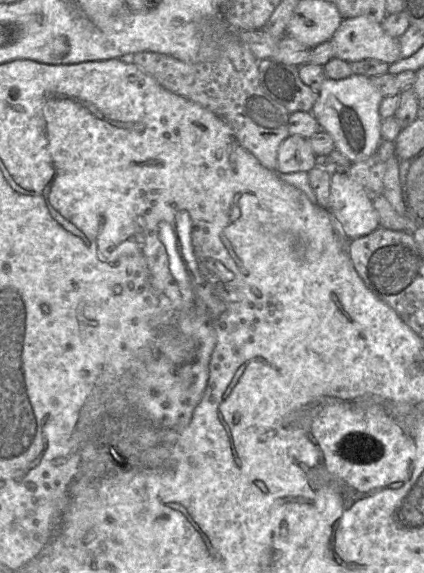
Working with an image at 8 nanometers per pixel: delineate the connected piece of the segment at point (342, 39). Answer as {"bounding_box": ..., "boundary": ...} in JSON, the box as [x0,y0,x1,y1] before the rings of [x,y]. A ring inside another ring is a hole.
{"bounding_box":[330,16,402,64],"boundary":[[[366,16],[344,19],[330,41],[334,48],[334,57],[347,62],[376,59],[392,64],[402,58],[399,38],[391,37],[385,32],[381,23]]]}

